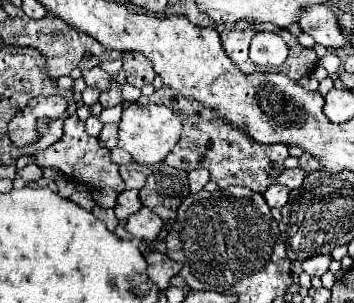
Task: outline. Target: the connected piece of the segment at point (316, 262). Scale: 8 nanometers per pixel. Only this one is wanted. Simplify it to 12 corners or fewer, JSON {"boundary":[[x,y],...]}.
{"boundary":[[315,255],[303,261],[311,277],[327,273],[331,255]]}

